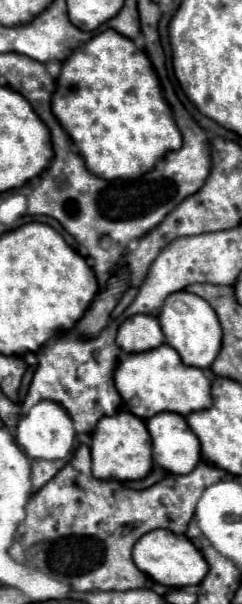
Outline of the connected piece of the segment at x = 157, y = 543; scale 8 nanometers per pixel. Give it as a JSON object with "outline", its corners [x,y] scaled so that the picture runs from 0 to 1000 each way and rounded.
{"outline":[[[628,877],[628,881],[595,884],[562,897],[562,904],[545,911],[545,924],[554,924],[554,934],[570,937],[570,944],[587,944],[636,964],[678,967],[694,974],[810,970],[835,964],[835,957],[860,947],[860,934],[851,934],[843,921],[826,917],[826,911],[810,911],[802,901],[769,887],[727,887],[694,877]]]}

